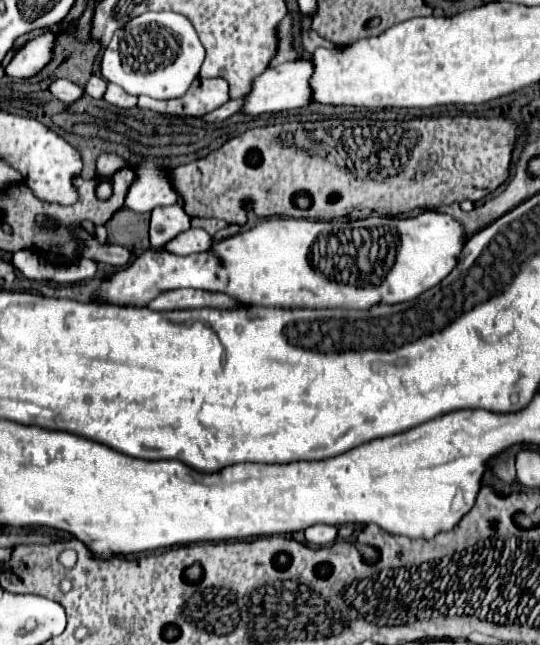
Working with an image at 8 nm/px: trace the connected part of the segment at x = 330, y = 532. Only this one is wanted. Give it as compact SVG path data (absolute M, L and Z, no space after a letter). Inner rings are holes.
M317 524L317 526L311 526L305 530L305 538L307 538L307 542L311 542L315 546L331 546L337 538L337 528Z

